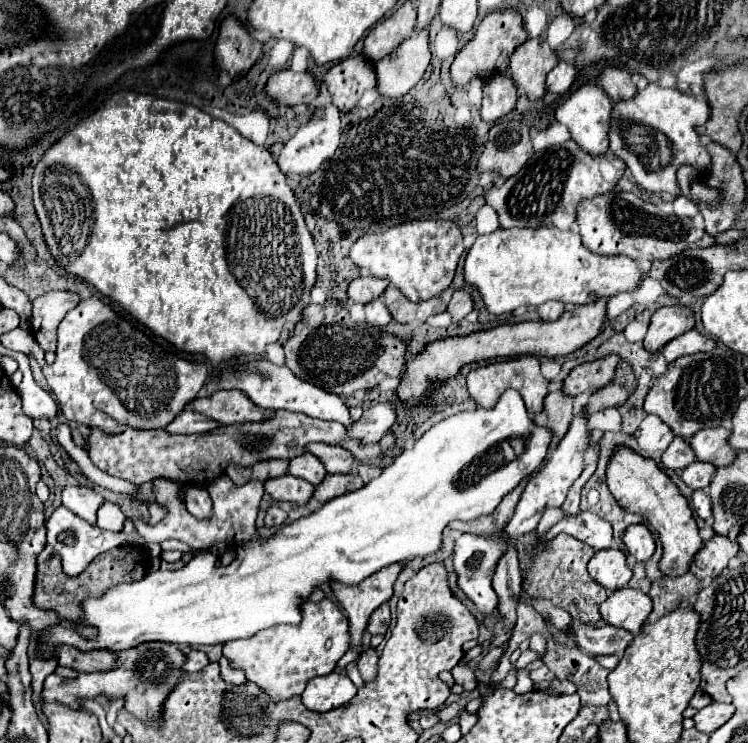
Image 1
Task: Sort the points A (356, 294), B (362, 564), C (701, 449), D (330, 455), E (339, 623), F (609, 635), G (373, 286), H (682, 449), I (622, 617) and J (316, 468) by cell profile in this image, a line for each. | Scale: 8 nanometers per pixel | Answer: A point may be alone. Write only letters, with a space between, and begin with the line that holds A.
A G
B
C
D
E
F
H
I
J

